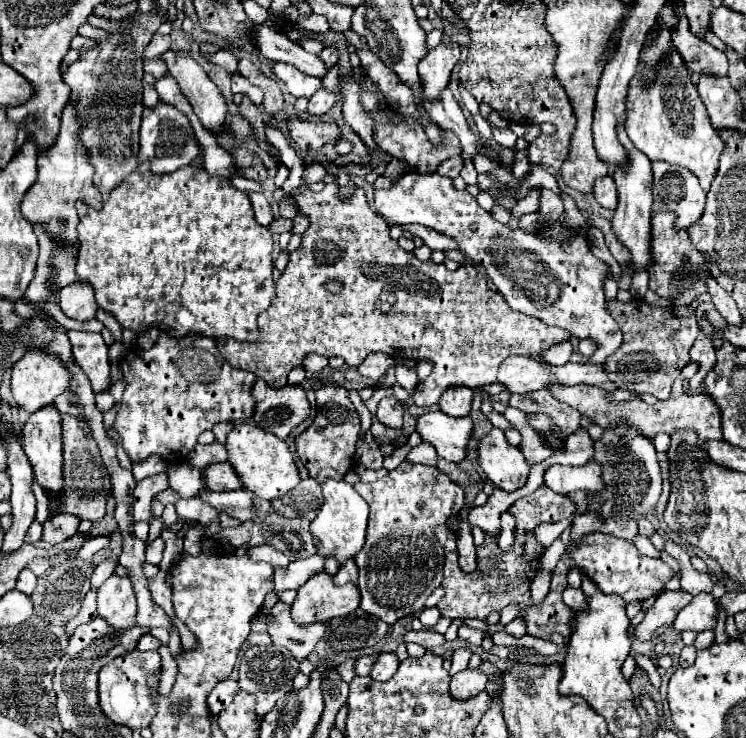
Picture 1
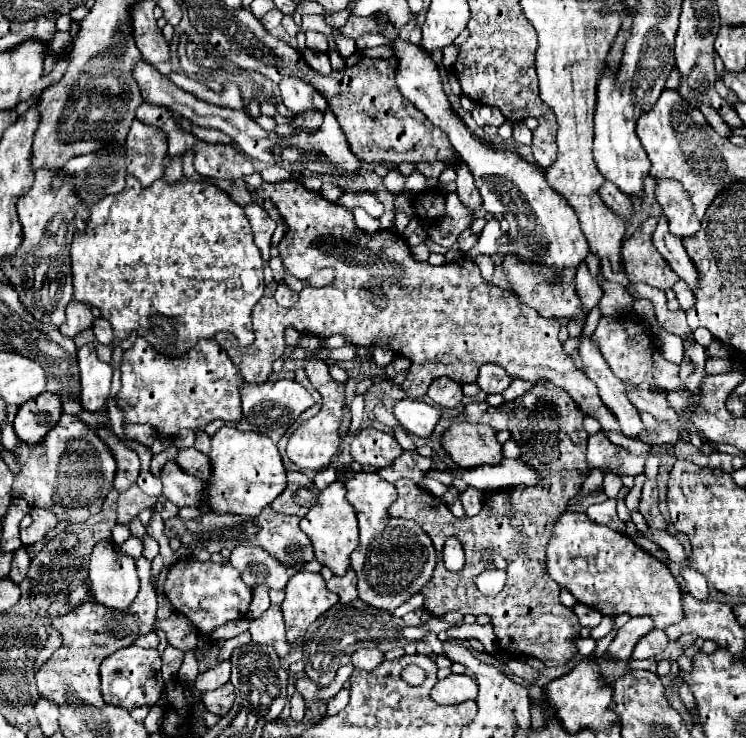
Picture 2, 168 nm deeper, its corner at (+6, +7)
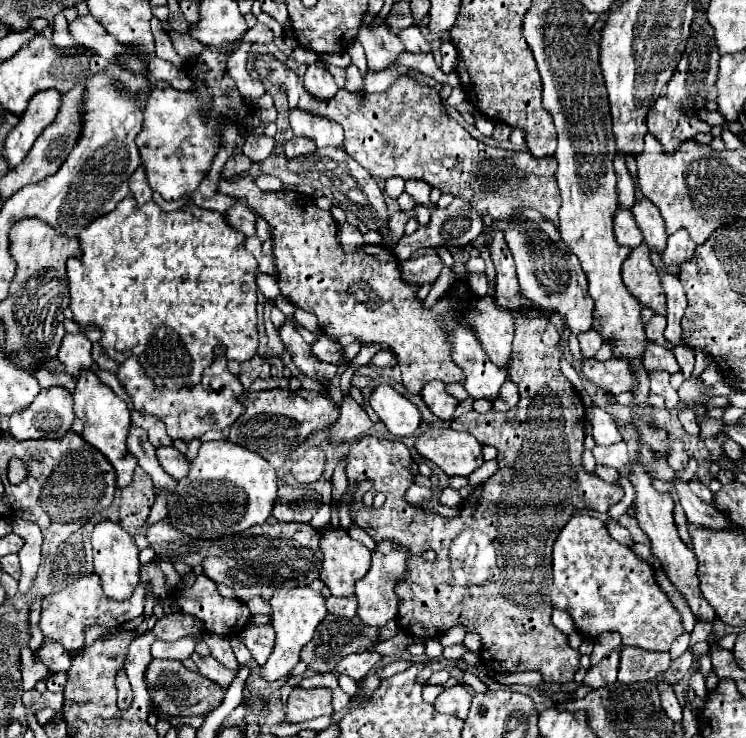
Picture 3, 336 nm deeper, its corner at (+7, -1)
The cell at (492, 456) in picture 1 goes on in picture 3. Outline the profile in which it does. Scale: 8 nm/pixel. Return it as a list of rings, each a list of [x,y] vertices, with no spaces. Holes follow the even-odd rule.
[[[428,429],[416,439],[416,449],[450,477],[468,477],[484,463],[482,443],[470,433],[460,433],[454,429]]]

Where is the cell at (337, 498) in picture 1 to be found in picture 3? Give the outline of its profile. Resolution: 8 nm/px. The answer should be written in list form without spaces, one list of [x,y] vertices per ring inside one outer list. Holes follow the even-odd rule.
[[[332,523],[318,527],[316,529],[320,535],[320,551],[324,555],[322,559],[322,571],[320,571],[320,579],[324,581],[324,585],[330,589],[330,593],[334,597],[348,597],[354,595],[354,583],[358,579],[364,577],[364,573],[370,567],[370,549],[364,547],[360,541],[354,541],[348,533],[348,529],[344,529],[342,525],[334,527]]]

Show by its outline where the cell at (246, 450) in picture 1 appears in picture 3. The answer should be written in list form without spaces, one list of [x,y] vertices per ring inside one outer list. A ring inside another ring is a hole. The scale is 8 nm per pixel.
[[[228,439],[208,441],[190,463],[190,475],[168,497],[168,519],[178,531],[198,539],[238,533],[270,517],[276,493],[276,469],[266,459]]]

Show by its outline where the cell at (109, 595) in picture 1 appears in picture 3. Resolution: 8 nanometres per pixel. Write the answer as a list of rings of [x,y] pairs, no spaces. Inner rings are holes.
[[[104,521],[98,523],[92,531],[92,549],[94,549],[94,573],[100,577],[102,591],[112,601],[126,601],[132,597],[136,587],[140,585],[140,561],[138,547],[118,523]]]

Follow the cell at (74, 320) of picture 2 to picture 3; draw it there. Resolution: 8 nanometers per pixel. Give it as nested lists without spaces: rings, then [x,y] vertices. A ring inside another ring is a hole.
[[[66,333],[62,345],[58,349],[58,359],[64,363],[70,375],[78,375],[84,367],[92,365],[92,343],[90,339],[80,333]]]

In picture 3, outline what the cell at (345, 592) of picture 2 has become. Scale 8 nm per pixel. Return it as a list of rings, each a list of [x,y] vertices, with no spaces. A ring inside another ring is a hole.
[[[328,597],[326,609],[340,617],[354,617],[356,615],[356,597]]]

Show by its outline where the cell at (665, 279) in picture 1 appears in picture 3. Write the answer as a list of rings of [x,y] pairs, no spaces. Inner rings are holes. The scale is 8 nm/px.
[[[646,243],[632,249],[622,265],[622,279],[626,289],[654,313],[666,315],[666,293],[662,291],[660,275],[650,261],[650,249]]]

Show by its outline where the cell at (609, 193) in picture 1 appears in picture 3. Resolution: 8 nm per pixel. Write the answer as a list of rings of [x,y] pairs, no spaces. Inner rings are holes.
[[[624,207],[616,209],[614,235],[616,235],[616,241],[620,245],[632,247],[632,249],[642,243],[642,231],[640,231],[638,223],[634,221],[634,215],[632,215],[630,209],[624,209]]]

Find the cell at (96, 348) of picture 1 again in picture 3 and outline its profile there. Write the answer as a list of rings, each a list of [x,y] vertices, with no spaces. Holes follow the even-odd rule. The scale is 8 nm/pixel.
[[[84,369],[78,377],[78,385],[74,391],[74,413],[84,423],[82,437],[90,445],[100,449],[100,453],[112,463],[118,475],[118,487],[126,487],[132,481],[132,475],[138,463],[136,463],[136,457],[126,447],[126,435],[130,429],[130,413],[126,409],[124,399],[120,399],[108,385],[104,385],[94,371]]]

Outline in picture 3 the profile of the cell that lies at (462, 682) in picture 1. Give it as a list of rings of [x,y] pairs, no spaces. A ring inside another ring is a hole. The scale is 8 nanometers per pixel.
[[[456,685],[456,687],[444,689],[444,691],[436,697],[434,707],[436,707],[436,711],[440,711],[440,713],[448,713],[448,715],[466,719],[470,701],[472,701],[472,695],[466,691],[466,687],[464,687],[464,685]]]

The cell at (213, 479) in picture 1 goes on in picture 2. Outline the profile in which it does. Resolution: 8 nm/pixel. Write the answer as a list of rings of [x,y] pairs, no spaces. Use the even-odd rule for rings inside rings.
[[[179,447],[175,455],[175,463],[189,475],[195,475],[199,479],[209,479],[211,467],[209,457],[199,453],[195,447]]]

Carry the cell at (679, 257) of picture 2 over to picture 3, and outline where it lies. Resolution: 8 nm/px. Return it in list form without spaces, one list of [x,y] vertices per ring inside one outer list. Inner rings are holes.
[[[642,199],[640,203],[636,203],[632,207],[632,213],[634,213],[638,227],[642,229],[646,245],[650,249],[658,251],[658,255],[662,255],[666,249],[668,235],[666,235],[664,219],[660,219],[660,211],[656,207],[652,207],[652,203],[648,203],[648,199]]]

